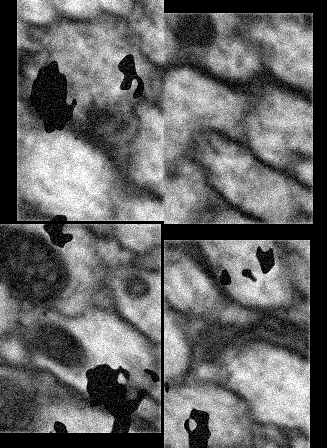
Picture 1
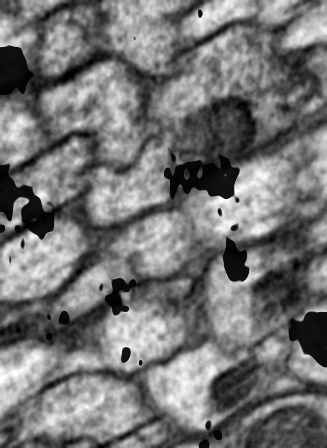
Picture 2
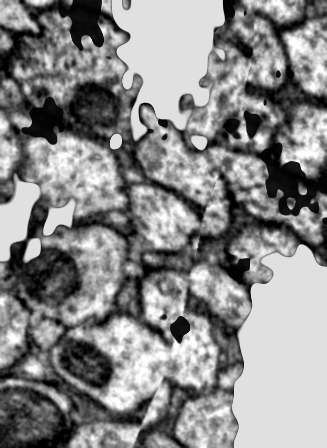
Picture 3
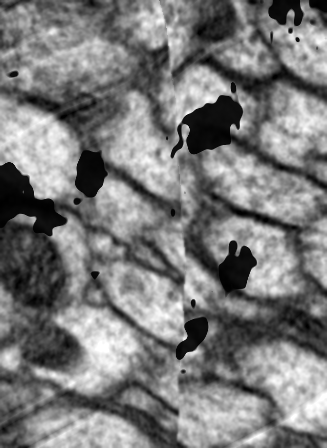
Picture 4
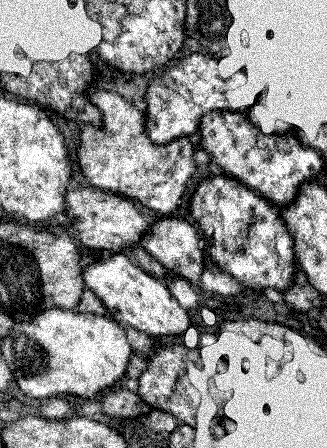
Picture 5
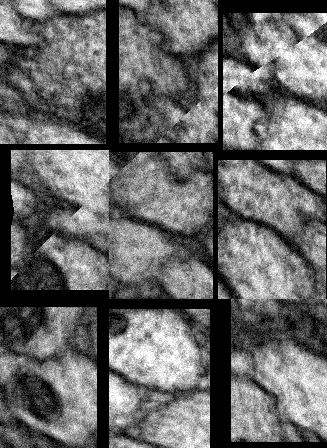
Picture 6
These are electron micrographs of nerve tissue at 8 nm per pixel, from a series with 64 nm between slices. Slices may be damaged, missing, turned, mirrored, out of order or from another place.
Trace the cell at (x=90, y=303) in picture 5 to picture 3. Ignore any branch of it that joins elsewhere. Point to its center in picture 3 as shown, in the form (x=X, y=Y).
(x=127, y=300)

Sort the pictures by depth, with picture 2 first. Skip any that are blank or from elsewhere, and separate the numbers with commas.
2, 3, 6, 1, 4, 5

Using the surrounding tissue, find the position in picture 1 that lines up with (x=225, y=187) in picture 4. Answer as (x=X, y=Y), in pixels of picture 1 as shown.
(x=215, y=176)

